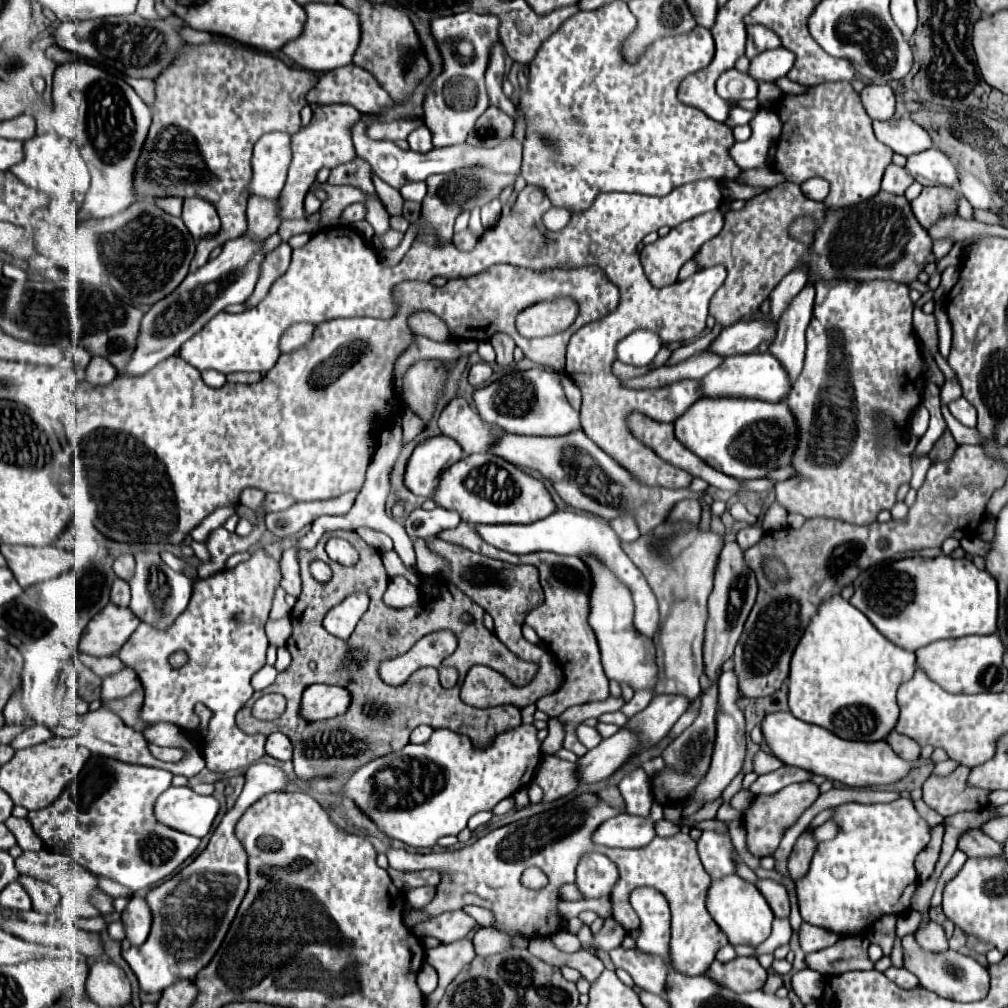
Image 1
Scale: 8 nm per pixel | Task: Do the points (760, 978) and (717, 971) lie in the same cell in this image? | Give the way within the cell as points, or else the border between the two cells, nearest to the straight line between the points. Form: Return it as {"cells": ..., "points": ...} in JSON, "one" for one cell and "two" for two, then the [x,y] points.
{"cells":"one","points":[[727,981]]}

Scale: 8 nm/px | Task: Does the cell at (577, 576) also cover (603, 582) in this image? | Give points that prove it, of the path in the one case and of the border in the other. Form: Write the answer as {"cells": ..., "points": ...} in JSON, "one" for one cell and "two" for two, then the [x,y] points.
{"cells":"two","points":[[581,558],[589,567],[591,580],[593,580],[593,589],[589,594],[588,621],[591,630],[598,640],[602,662]]}

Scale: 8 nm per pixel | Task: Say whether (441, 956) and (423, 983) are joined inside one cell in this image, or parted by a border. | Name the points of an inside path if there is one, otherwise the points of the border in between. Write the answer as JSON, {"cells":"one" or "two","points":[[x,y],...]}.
{"cells":"two","points":[[425,964],[431,965],[438,974],[438,984],[436,990],[433,993],[430,993],[430,995],[425,996]]}

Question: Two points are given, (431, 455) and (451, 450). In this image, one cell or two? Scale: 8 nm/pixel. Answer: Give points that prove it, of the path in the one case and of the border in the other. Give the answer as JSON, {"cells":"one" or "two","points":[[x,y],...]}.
{"cells":"one","points":[[441,450]]}

